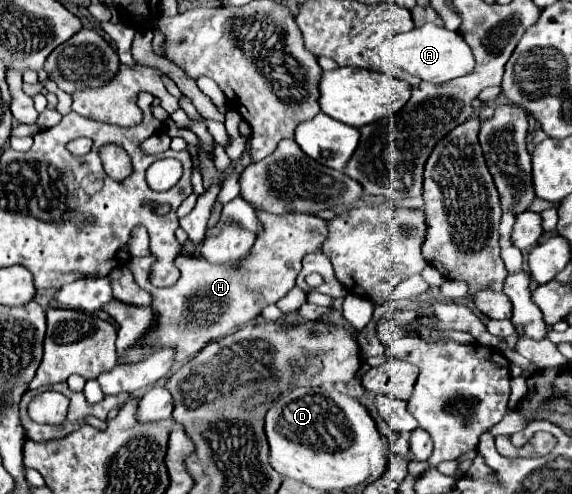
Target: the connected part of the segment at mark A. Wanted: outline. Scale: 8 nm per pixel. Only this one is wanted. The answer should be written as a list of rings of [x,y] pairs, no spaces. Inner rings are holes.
[[[424,24],[420,28],[414,28],[414,30],[408,30],[408,32],[398,32],[386,40],[382,40],[378,46],[376,46],[376,59],[377,59],[377,71],[372,72],[384,72],[388,76],[392,76],[394,73],[395,64],[400,66],[402,70],[410,72],[412,76],[418,76],[420,80],[424,82],[430,82],[430,84],[444,84],[448,80],[454,80],[458,76],[464,76],[468,72],[472,72],[474,68],[474,56],[472,56],[472,50],[470,46],[460,38],[458,32],[450,32],[446,28],[438,28],[434,24]]]

